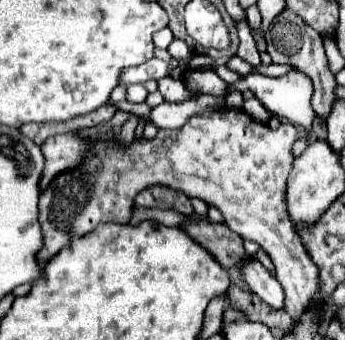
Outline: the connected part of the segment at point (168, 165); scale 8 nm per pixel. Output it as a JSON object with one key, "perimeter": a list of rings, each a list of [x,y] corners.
{"perimeter":[[[221,107],[213,113],[201,113],[197,117],[191,117],[177,131],[161,129],[159,135],[151,141],[133,141],[127,149],[123,149],[119,141],[113,145],[99,143],[95,155],[85,163],[83,171],[59,175],[41,193],[39,223],[43,233],[43,249],[39,249],[39,265],[45,265],[55,253],[59,253],[69,243],[71,235],[87,235],[101,223],[129,223],[137,193],[149,185],[165,185],[185,193],[187,197],[199,197],[207,205],[217,207],[223,213],[229,229],[233,229],[247,241],[259,243],[267,251],[277,269],[277,281],[285,289],[285,309],[295,321],[299,321],[299,317],[307,311],[307,305],[311,305],[311,301],[315,301],[317,297],[319,275],[285,207],[285,183],[293,167],[293,143],[297,141],[297,137],[299,133],[291,123],[281,123],[273,131],[269,129],[269,125],[253,121],[243,111]]]}

